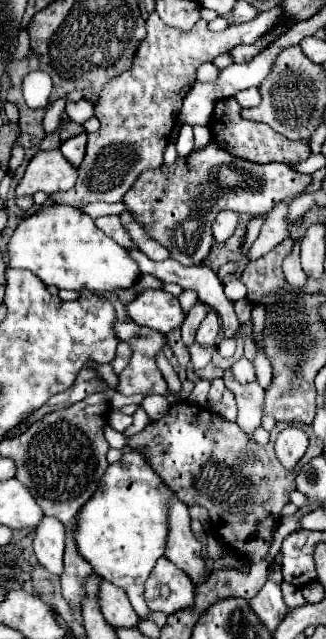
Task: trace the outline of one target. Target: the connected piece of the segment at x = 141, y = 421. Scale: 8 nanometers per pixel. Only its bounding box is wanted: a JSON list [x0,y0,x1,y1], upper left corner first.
[125,408,149,436]

